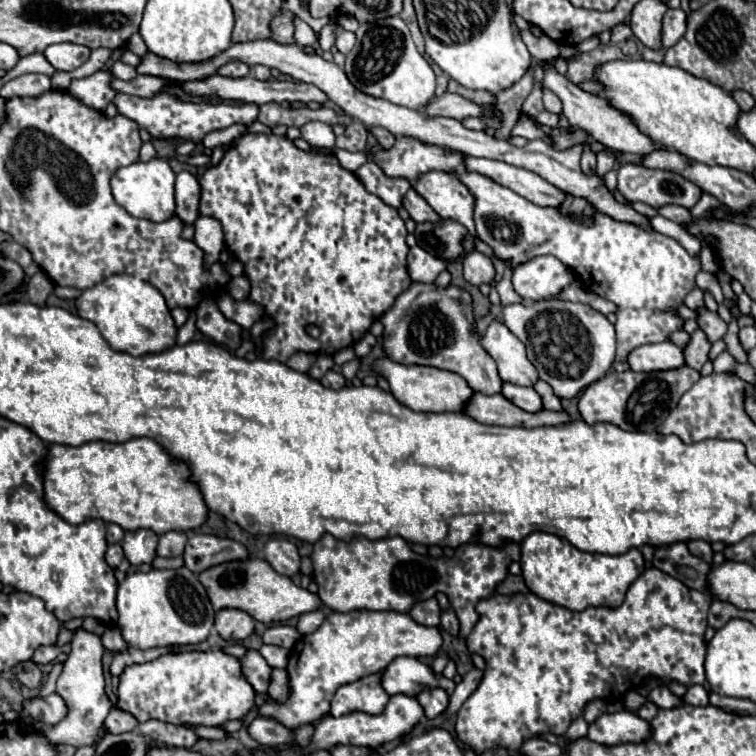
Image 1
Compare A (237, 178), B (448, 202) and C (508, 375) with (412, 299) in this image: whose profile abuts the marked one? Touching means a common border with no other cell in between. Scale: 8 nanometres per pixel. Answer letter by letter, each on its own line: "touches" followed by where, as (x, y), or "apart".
A: touches (395, 299)
B: apart
C: touches (491, 357)

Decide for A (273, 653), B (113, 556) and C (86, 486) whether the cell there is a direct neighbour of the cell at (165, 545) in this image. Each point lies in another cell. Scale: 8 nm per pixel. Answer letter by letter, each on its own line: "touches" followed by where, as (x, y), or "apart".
A: apart
B: apart
C: touches (173, 530)

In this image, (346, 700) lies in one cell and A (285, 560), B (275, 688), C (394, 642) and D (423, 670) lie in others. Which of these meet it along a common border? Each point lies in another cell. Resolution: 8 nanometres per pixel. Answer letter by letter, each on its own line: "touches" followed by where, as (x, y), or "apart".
A: apart
B: apart
C: touches (350, 683)
D: touches (383, 686)

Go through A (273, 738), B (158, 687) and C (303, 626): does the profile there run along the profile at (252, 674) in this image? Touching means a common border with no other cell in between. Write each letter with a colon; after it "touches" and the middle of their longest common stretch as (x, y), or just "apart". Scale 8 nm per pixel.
A: apart
B: touches (247, 680)
C: apart

